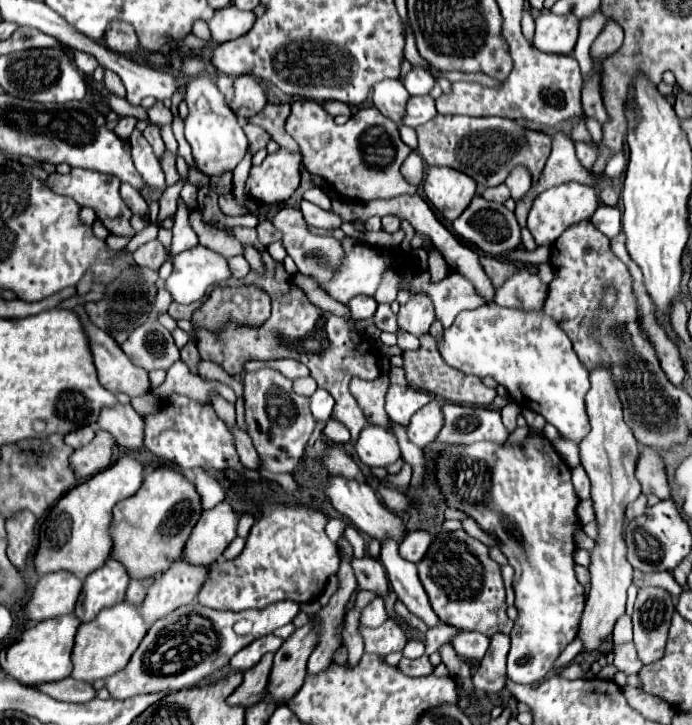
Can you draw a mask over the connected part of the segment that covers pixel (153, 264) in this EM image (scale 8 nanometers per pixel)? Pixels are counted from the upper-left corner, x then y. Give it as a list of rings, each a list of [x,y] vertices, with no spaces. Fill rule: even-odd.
[[[151,240],[147,244],[143,244],[137,252],[133,252],[133,260],[139,266],[147,266],[147,268],[155,268],[159,270],[159,266],[169,258],[165,246],[159,240]]]

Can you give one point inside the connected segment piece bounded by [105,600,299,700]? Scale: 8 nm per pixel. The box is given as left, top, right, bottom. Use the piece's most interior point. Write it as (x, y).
(193, 641)

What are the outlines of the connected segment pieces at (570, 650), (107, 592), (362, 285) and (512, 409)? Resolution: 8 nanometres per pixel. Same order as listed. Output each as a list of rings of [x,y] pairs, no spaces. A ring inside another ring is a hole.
[[[573,640],[573,642],[559,654],[559,658],[553,662],[553,670],[565,668],[567,664],[571,664],[571,662],[577,658],[579,652],[581,652],[581,642],[579,642],[579,640]]]
[[[109,558],[97,572],[91,572],[87,576],[75,606],[75,616],[83,624],[95,620],[103,608],[111,608],[123,602],[127,584],[129,576],[125,568]]]
[[[345,238],[341,244],[345,250],[345,260],[341,268],[335,270],[333,280],[323,284],[323,288],[327,288],[327,292],[343,304],[359,294],[373,296],[381,282],[381,274],[385,272],[381,250],[365,248],[367,244],[355,238]]]
[[[509,402],[505,408],[501,408],[501,416],[503,416],[503,424],[507,426],[509,432],[513,432],[517,428],[517,414],[521,412],[519,404]]]

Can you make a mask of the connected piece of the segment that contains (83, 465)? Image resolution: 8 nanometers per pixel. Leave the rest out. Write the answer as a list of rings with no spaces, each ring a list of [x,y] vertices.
[[[99,430],[97,436],[87,446],[75,450],[75,454],[71,456],[71,468],[81,478],[95,476],[97,472],[111,466],[113,448],[115,448],[115,438],[109,432]]]

